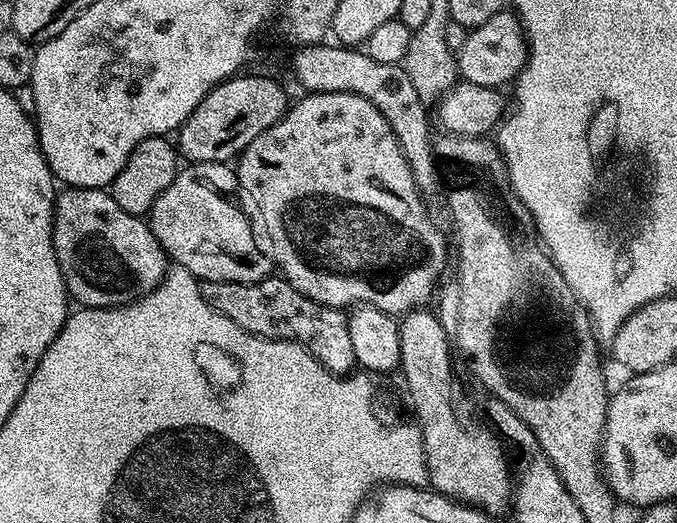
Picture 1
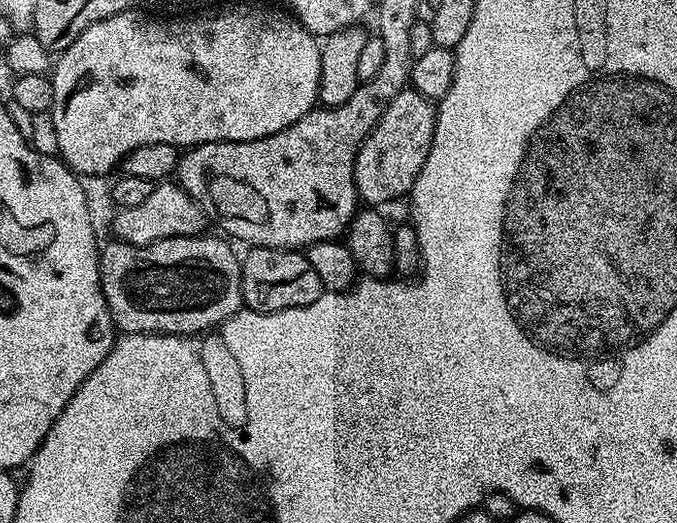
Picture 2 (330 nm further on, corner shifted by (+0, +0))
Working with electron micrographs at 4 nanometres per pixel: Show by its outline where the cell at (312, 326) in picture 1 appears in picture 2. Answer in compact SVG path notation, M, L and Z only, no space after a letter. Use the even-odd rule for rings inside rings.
M249 247L240 262L243 307L249 312L281 312L291 308L310 306L326 291L318 270L310 266L307 255L297 250L287 252L277 248Z

